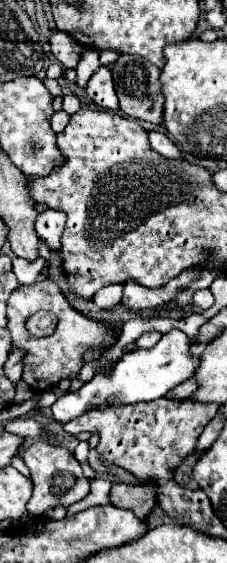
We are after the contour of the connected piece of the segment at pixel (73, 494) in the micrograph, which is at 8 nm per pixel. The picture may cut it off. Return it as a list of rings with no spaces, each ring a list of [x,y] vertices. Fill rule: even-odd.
[[[35,441],[23,453],[23,461],[29,467],[31,481],[33,481],[33,497],[27,503],[27,511],[31,515],[41,517],[51,507],[57,507],[57,505],[69,507],[75,501],[81,501],[83,497],[89,495],[89,479],[83,475],[79,461],[65,447],[53,445],[49,441]]]

